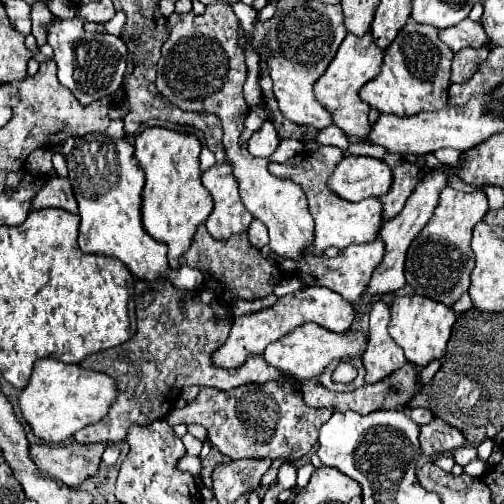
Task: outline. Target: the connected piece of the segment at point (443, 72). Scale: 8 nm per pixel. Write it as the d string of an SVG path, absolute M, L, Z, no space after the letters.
M409 19L395 41L383 51L381 73L361 87L359 97L369 107L399 117L443 109L447 105L451 61L453 51L439 41L439 31L431 25L419 25Z

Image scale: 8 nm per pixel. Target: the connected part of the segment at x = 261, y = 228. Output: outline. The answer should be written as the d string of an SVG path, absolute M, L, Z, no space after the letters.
M253 221L249 225L249 229L247 229L247 235L249 235L249 243L253 243L257 249L263 249L267 245L267 241L269 241L267 229L265 229L265 225L261 221Z

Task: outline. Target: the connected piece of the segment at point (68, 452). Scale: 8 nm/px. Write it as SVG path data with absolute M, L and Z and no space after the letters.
M69 443L63 447L31 445L31 459L35 465L69 487L79 487L85 479L97 475L103 445L101 443Z

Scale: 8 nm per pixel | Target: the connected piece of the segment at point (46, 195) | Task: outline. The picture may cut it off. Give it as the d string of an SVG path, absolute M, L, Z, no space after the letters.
M51 177L39 189L37 197L33 197L31 211L45 209L45 207L59 207L59 209L65 209L69 213L77 213L77 201L75 201L75 195L73 195L67 179Z

